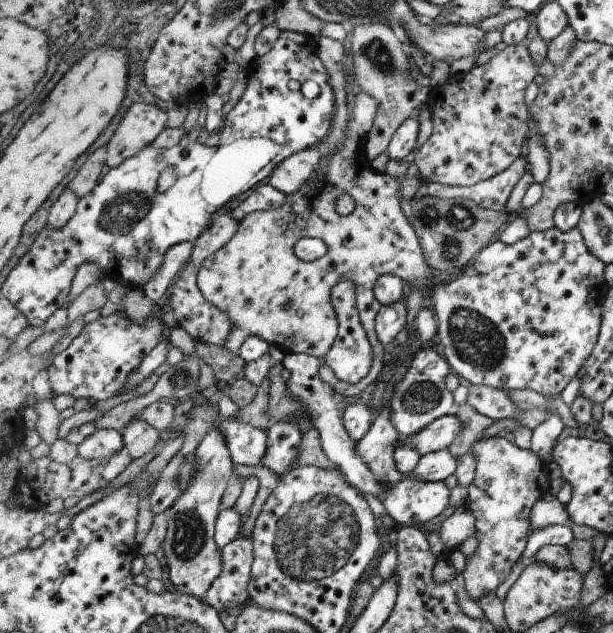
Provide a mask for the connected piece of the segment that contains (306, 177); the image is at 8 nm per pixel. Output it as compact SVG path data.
M321 149L301 150L284 160L270 175L269 183L284 194L296 194L306 182L310 182L319 167Z

